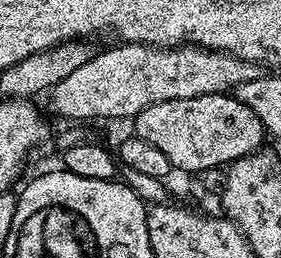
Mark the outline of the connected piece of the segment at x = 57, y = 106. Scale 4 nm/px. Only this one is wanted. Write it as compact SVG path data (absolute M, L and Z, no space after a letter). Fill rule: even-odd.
M119 42L116 48L96 51L85 66L73 70L73 74L61 78L47 89L46 111L52 117L64 116L67 122L95 120L104 116L107 120L133 118L145 106L157 102L169 102L177 98L197 98L214 92L230 93L241 82L253 82L261 74L260 65L243 60L231 52L216 52L214 48L180 46L155 48L152 44L128 44Z

